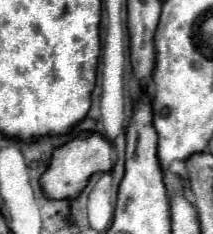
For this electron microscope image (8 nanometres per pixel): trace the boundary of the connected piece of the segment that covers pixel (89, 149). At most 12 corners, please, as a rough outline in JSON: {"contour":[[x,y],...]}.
{"contour":[[83,131],[53,151],[41,189],[77,199],[93,173],[111,173],[115,149]]}

